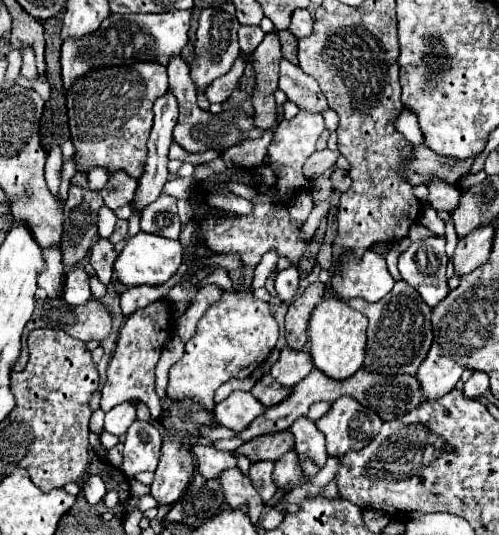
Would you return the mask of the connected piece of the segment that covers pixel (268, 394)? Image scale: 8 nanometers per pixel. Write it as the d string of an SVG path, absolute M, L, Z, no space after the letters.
M264 374L256 384L254 388L250 390L252 396L256 400L260 400L264 406L272 406L272 404L278 404L282 402L288 394L290 394L290 388L282 388L276 380L272 380L270 374Z

